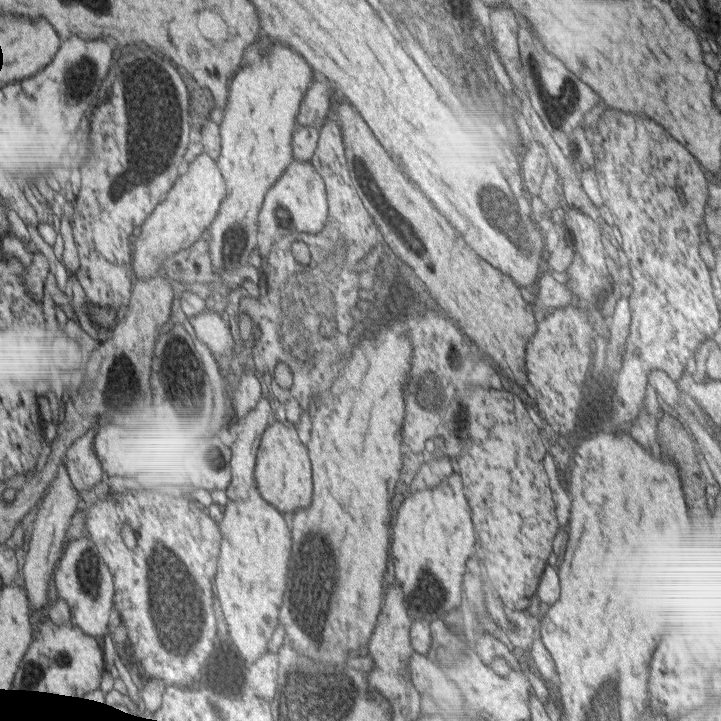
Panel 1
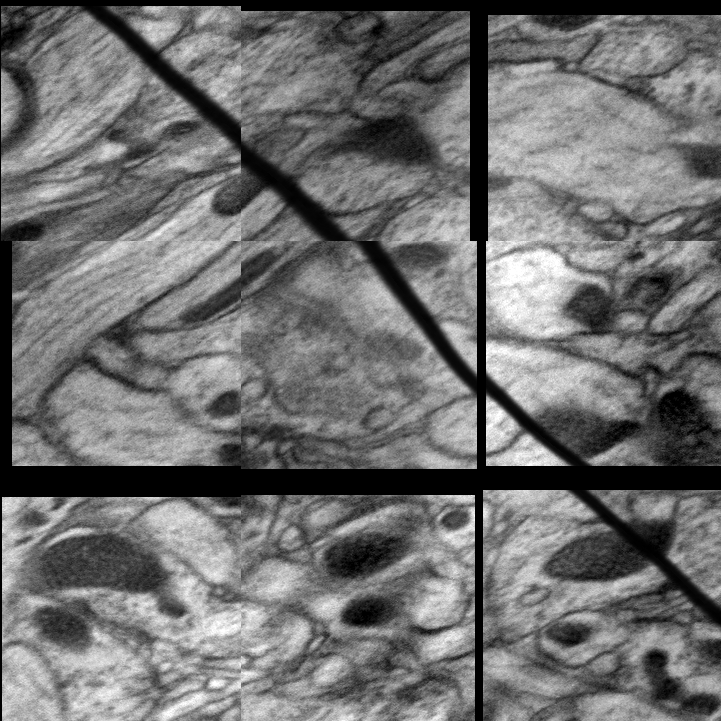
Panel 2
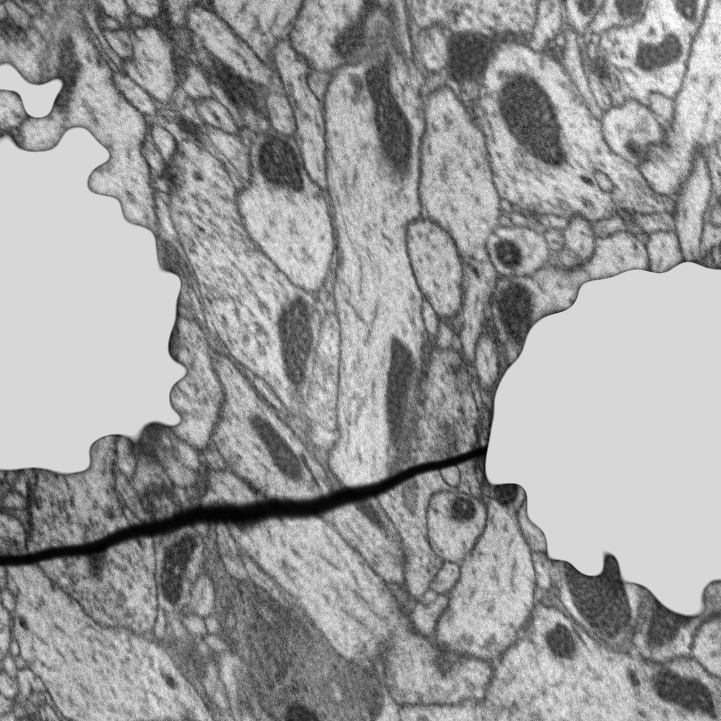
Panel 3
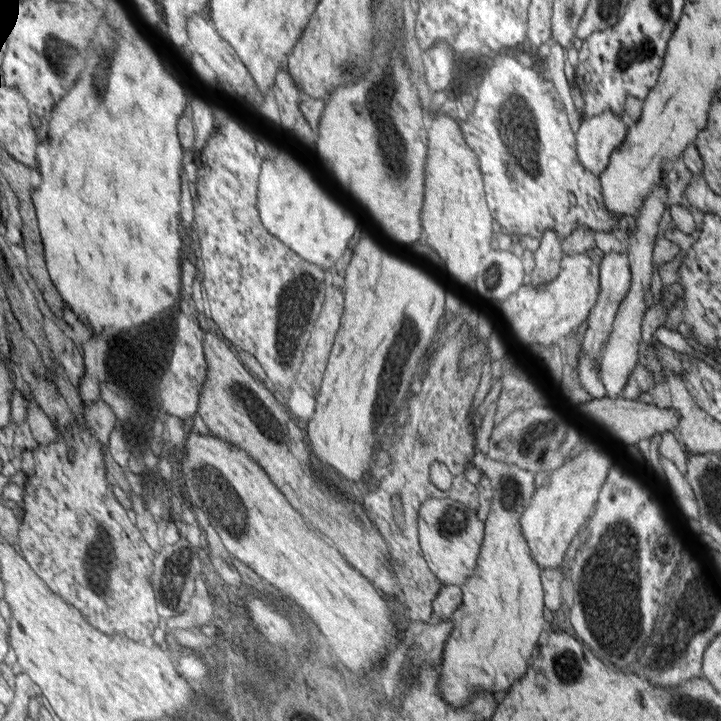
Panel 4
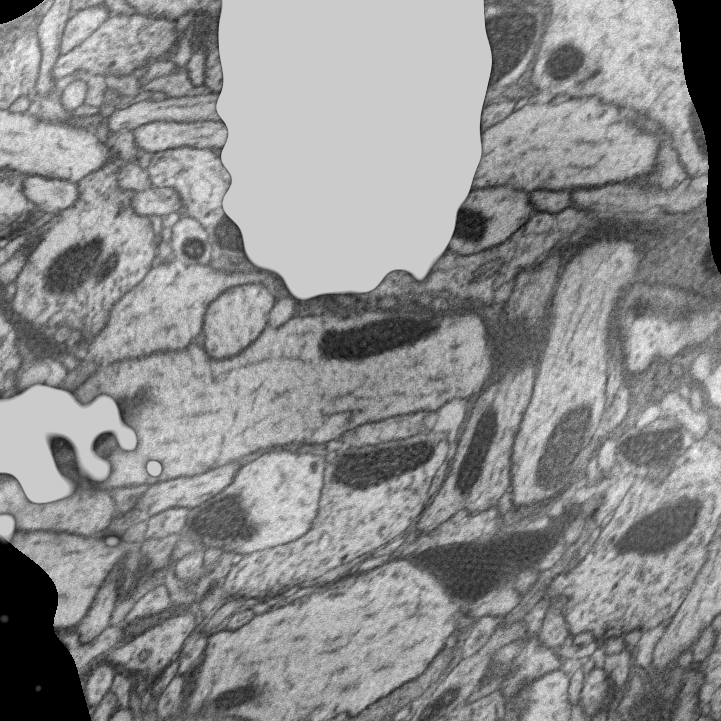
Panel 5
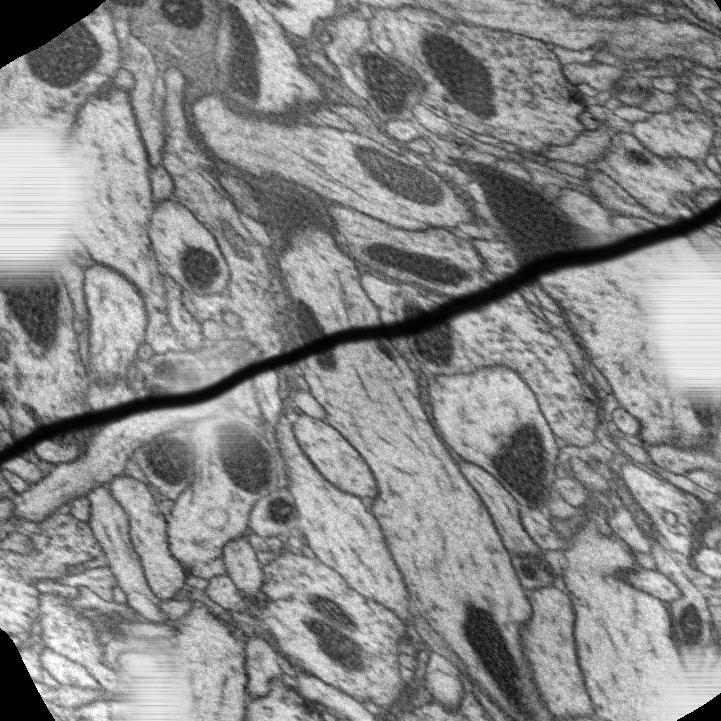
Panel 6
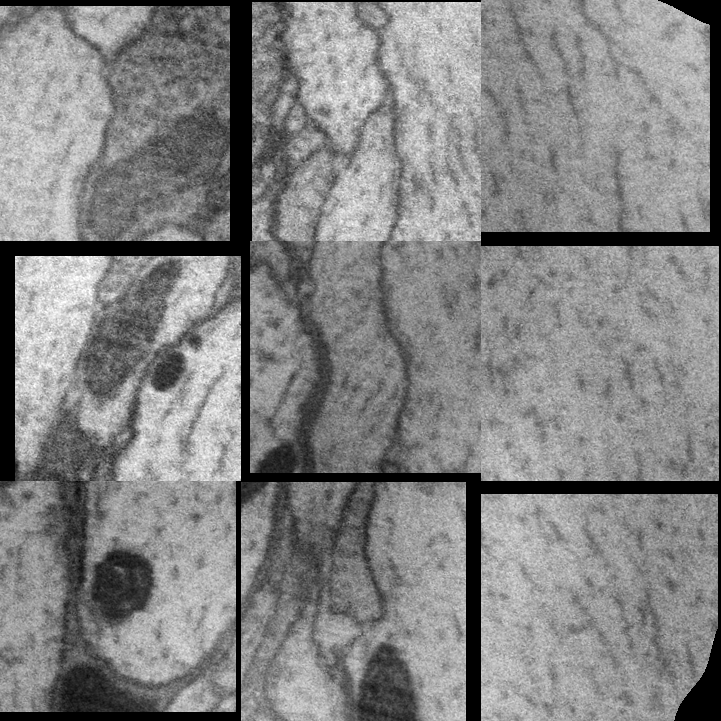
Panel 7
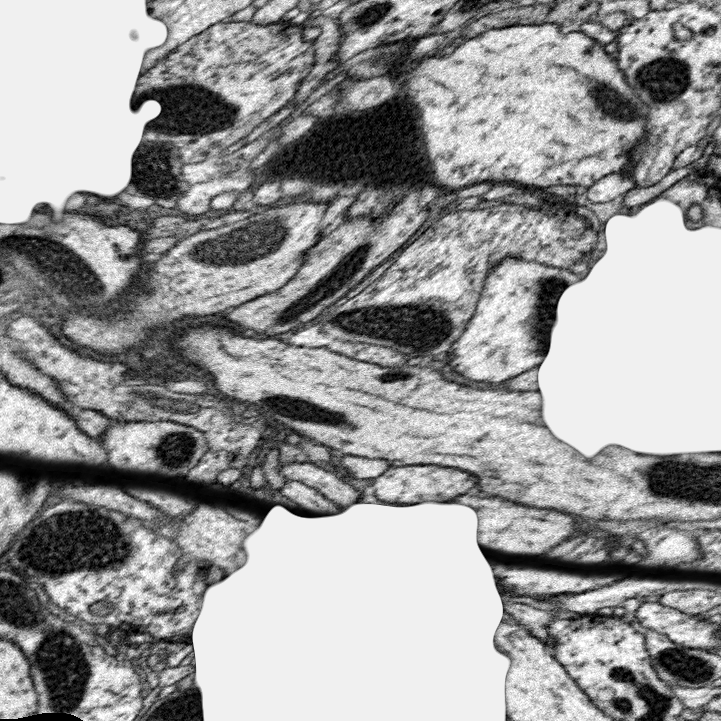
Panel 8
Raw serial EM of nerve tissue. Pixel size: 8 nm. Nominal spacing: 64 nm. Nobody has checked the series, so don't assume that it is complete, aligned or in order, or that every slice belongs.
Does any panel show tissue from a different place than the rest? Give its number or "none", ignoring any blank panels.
7

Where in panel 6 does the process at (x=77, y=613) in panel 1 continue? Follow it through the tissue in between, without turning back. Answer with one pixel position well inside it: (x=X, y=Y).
(x=262, y=666)

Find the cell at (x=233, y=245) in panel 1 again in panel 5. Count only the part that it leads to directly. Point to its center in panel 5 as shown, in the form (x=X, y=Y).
(x=566, y=144)

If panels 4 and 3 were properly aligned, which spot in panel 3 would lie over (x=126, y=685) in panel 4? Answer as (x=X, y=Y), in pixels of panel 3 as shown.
(x=130, y=685)

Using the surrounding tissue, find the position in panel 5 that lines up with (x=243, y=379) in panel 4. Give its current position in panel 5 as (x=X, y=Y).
(x=452, y=482)

